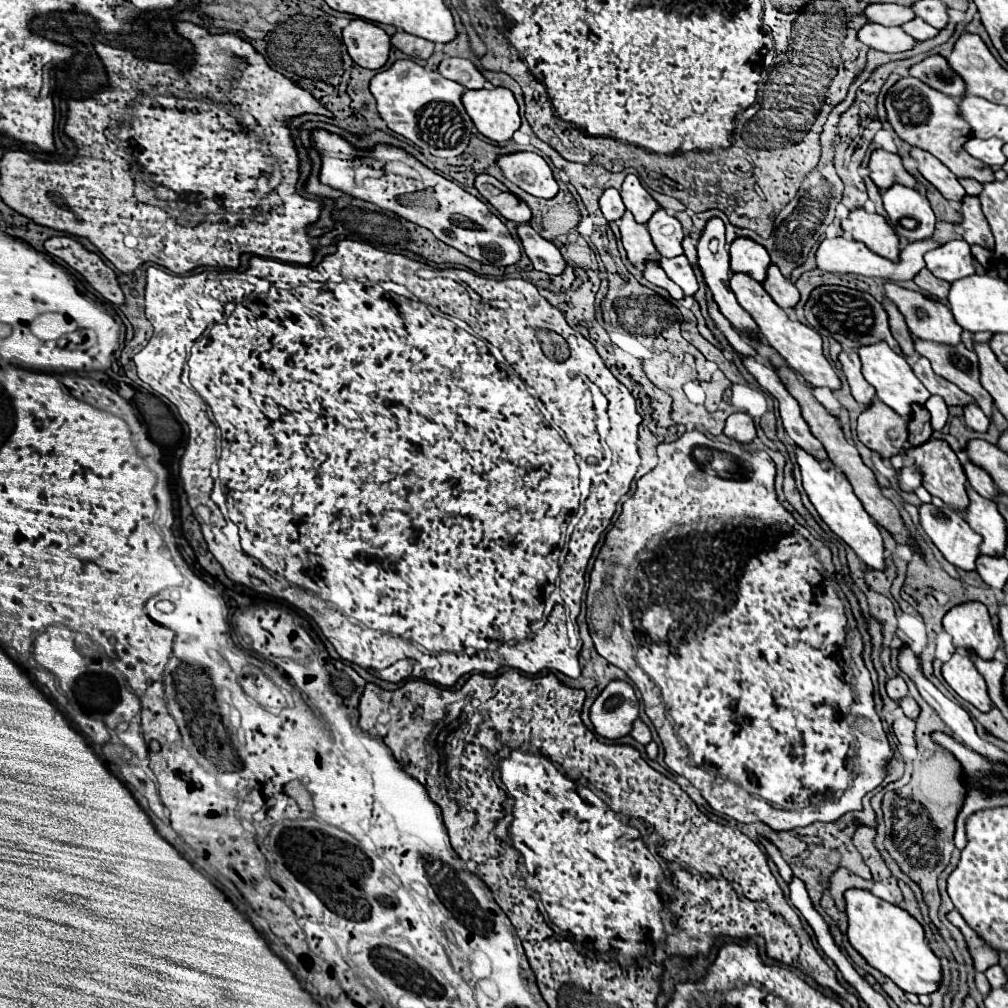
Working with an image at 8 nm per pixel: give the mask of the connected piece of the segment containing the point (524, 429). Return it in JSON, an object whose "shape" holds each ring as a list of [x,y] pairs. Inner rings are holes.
{"shape":[[[343,239],[343,241],[339,241],[339,243],[337,243],[337,251],[335,251],[335,253],[331,253],[331,255],[325,255],[325,257],[323,257],[323,261],[321,261],[321,263],[319,263],[319,265],[316,265],[316,266],[312,266],[312,267],[307,267],[307,265],[293,265],[293,264],[290,264],[290,263],[285,263],[285,262],[281,262],[281,261],[277,261],[277,260],[273,260],[273,259],[265,259],[265,258],[262,258],[262,257],[259,257],[259,256],[256,256],[256,255],[252,255],[252,256],[251,256],[251,258],[250,258],[250,261],[249,261],[249,268],[248,268],[248,269],[247,269],[247,271],[245,271],[245,272],[244,272],[244,273],[242,273],[242,274],[241,274],[241,275],[239,275],[239,276],[237,276],[237,278],[235,278],[235,277],[234,277],[234,278],[220,278],[220,277],[217,277],[217,278],[212,278],[212,279],[211,279],[211,277],[210,277],[210,278],[209,278],[209,277],[208,277],[208,276],[207,276],[207,271],[201,271],[201,273],[191,273],[191,275],[185,275],[185,277],[183,277],[183,275],[175,275],[175,273],[169,273],[169,271],[165,271],[165,269],[161,269],[161,267],[157,267],[157,266],[154,266],[154,265],[152,265],[152,266],[150,266],[150,267],[147,267],[147,287],[145,287],[145,315],[147,315],[147,319],[149,319],[149,321],[151,321],[151,325],[153,325],[153,329],[155,329],[155,331],[153,331],[153,337],[151,337],[151,341],[149,341],[149,343],[147,343],[147,347],[145,347],[145,349],[141,349],[141,351],[139,351],[139,353],[137,353],[137,355],[135,355],[135,357],[133,357],[133,361],[135,361],[135,365],[137,365],[137,375],[139,375],[139,379],[141,379],[141,381],[145,381],[145,383],[147,383],[147,385],[151,385],[151,387],[153,387],[153,389],[155,389],[155,391],[157,391],[157,393],[159,393],[159,395],[163,395],[163,397],[167,397],[167,399],[169,399],[169,401],[171,401],[171,403],[173,403],[173,405],[177,405],[177,409],[179,409],[179,415],[181,415],[181,419],[183,419],[183,421],[185,421],[185,423],[187,423],[187,425],[189,425],[189,443],[187,443],[187,449],[185,449],[185,453],[183,453],[183,457],[181,457],[181,479],[183,479],[183,485],[185,485],[185,491],[187,491],[187,497],[189,497],[189,505],[191,505],[191,509],[193,509],[193,513],[195,513],[195,517],[197,517],[197,519],[199,519],[199,523],[201,523],[201,531],[203,531],[203,537],[205,537],[205,541],[207,541],[207,547],[209,547],[209,551],[211,551],[211,553],[213,553],[213,555],[215,555],[215,559],[217,559],[217,561],[219,561],[219,563],[221,563],[221,565],[223,565],[223,569],[225,569],[225,575],[227,575],[227,577],[229,577],[229,579],[231,579],[231,581],[235,581],[235,583],[241,583],[241,585],[247,585],[247,587],[251,587],[251,589],[257,589],[257,591],[259,591],[259,593],[267,593],[267,595],[271,595],[271,597],[277,597],[277,599],[285,599],[285,601],[287,601],[287,603],[291,603],[291,605],[293,605],[293,607],[297,607],[297,609],[299,609],[299,611],[303,611],[303,613],[307,613],[307,615],[309,615],[309,617],[313,617],[313,621],[315,621],[315,623],[317,623],[317,625],[319,625],[319,629],[321,629],[321,631],[323,631],[323,635],[325,635],[325,637],[327,637],[327,639],[329,639],[329,641],[331,641],[331,645],[333,645],[333,647],[335,647],[335,649],[337,649],[337,653],[339,653],[339,655],[341,655],[341,657],[343,657],[343,659],[347,659],[347,661],[351,661],[351,663],[357,663],[357,665],[361,665],[361,667],[365,667],[365,669],[377,669],[377,671],[381,671],[381,669],[385,669],[385,667],[391,667],[391,681],[393,681],[393,683],[397,683],[397,681],[401,681],[401,679],[425,679],[425,681],[431,681],[431,683],[437,683],[437,685],[443,685],[443,687],[449,687],[449,685],[453,685],[453,683],[455,683],[455,681],[457,681],[457,679],[459,679],[459,677],[461,677],[461,675],[465,675],[465,673],[471,673],[471,671],[475,671],[475,673],[493,673],[493,671],[497,671],[497,669],[499,669],[499,667],[513,667],[513,669],[517,669],[517,671],[523,671],[523,673],[539,673],[539,671],[545,671],[545,669],[547,669],[547,671],[553,671],[553,673],[557,673],[557,671],[559,671],[559,673],[565,673],[565,675],[569,675],[569,677],[571,677],[571,675],[573,675],[573,673],[577,673],[577,665],[579,665],[579,661],[577,661],[577,653],[579,653],[579,651],[581,651],[581,648],[582,648],[582,642],[581,642],[581,639],[580,639],[580,636],[579,636],[579,631],[578,631],[578,624],[577,624],[577,617],[578,617],[578,615],[579,615],[579,614],[580,614],[580,611],[581,611],[581,601],[582,601],[582,597],[583,597],[583,596],[584,596],[584,592],[585,592],[585,569],[587,569],[587,563],[589,563],[589,557],[591,557],[591,553],[593,553],[593,547],[595,547],[595,543],[597,543],[597,541],[599,541],[599,537],[601,537],[601,533],[603,533],[603,531],[605,531],[605,529],[607,529],[607,525],[609,525],[609,521],[611,521],[611,517],[613,517],[613,513],[615,513],[615,507],[617,507],[617,501],[619,501],[619,499],[621,499],[621,497],[623,497],[623,495],[627,495],[627,491],[629,491],[629,485],[631,485],[631,481],[633,481],[633,477],[635,477],[635,471],[637,471],[637,465],[639,465],[639,453],[637,453],[637,445],[635,445],[635,441],[637,441],[637,425],[639,425],[639,421],[641,421],[641,417],[639,417],[639,413],[637,413],[637,411],[635,411],[635,401],[633,401],[633,397],[631,397],[631,393],[629,393],[629,391],[627,391],[627,389],[625,389],[625,387],[623,387],[623,385],[621,385],[621,383],[619,383],[619,381],[617,381],[617,379],[615,379],[615,377],[613,377],[613,375],[611,375],[611,371],[609,371],[609,369],[607,369],[607,367],[605,367],[605,363],[603,363],[603,361],[601,361],[601,357],[599,357],[599,353],[597,353],[597,351],[595,351],[595,347],[593,347],[593,345],[591,345],[591,343],[589,343],[589,341],[587,341],[587,339],[585,339],[585,337],[583,337],[583,335],[581,335],[581,333],[577,333],[577,331],[575,331],[575,329],[571,329],[571,327],[569,327],[569,325],[567,325],[567,321],[565,321],[565,317],[563,317],[563,315],[561,315],[561,311],[559,311],[559,309],[555,309],[555,307],[553,307],[553,305],[551,305],[551,303],[549,303],[549,301],[547,301],[547,299],[545,299],[545,297],[541,297],[541,295],[539,295],[539,291],[537,291],[537,287],[535,287],[535,285],[533,285],[533,283],[529,283],[529,281],[526,281],[526,280],[525,280],[525,279],[513,279],[513,278],[506,278],[506,279],[503,279],[503,280],[496,280],[496,279],[494,279],[494,278],[489,278],[489,277],[484,277],[484,276],[478,276],[478,275],[476,275],[476,274],[474,274],[474,273],[473,273],[473,272],[472,272],[472,271],[470,271],[470,270],[464,270],[464,269],[458,269],[458,268],[448,268],[448,269],[444,269],[444,270],[438,270],[438,269],[433,269],[433,267],[431,267],[431,266],[430,266],[430,265],[427,265],[427,264],[426,264],[426,265],[425,265],[425,263],[424,263],[424,262],[422,262],[422,261],[420,261],[420,262],[421,262],[421,263],[422,263],[422,265],[415,265],[415,261],[417,261],[417,259],[411,259],[411,257],[407,257],[407,255],[401,255],[401,253],[387,253],[387,251],[381,251],[381,249],[375,249],[375,247],[373,247],[373,245],[367,245],[367,243],[359,243],[359,241],[351,241],[351,239]],[[535,329],[549,329],[549,331],[555,331],[555,333],[559,333],[559,335],[561,335],[561,337],[563,337],[563,339],[565,339],[565,341],[567,341],[567,343],[569,343],[569,349],[571,349],[571,355],[569,355],[569,359],[567,359],[567,361],[561,361],[561,363],[557,363],[557,361],[551,361],[551,359],[549,359],[549,357],[545,357],[545,353],[543,353],[543,351],[541,351],[541,345],[539,345],[539,339],[537,339],[537,337],[535,337]],[[592,392],[601,392],[601,393],[603,393],[603,396],[604,396],[604,399],[606,399],[606,403],[607,403],[607,404],[608,404],[608,405],[609,405],[609,407],[607,407],[607,415],[609,415],[609,421],[607,421],[607,423],[609,423],[609,427],[607,427],[607,433],[601,433],[601,435],[598,435],[598,433],[597,433],[597,429],[599,429],[599,427],[601,427],[601,421],[599,421],[599,419],[597,419],[597,411],[595,411],[595,409],[593,409],[593,396],[592,396]],[[319,405],[327,405],[327,425],[323,425],[323,417],[315,417],[315,421],[301,421],[301,417],[305,417],[305,415],[299,415],[299,411],[319,411]],[[491,465],[499,465],[499,469],[495,469],[495,473],[491,473]],[[252,557],[255,557],[255,559],[257,559],[257,561],[259,561],[259,563],[263,563],[263,565],[265,565],[265,567],[269,567],[269,569],[273,569],[273,573],[277,573],[277,575],[281,575],[281,577],[285,577],[285,579],[287,579],[287,581],[289,581],[289,583],[287,583],[287,581],[283,581],[283,579],[271,579],[271,577],[269,577],[269,575],[267,575],[267,577],[265,577],[265,579],[263,579],[263,577],[257,577],[257,575],[259,575],[259,573],[263,573],[263,569],[261,569],[261,567],[259,567],[259,565],[256,565],[256,562],[255,562],[255,560],[254,560],[254,559],[253,559],[253,558],[252,558]],[[558,577],[559,577],[559,578],[560,578],[560,580],[561,580],[561,582],[560,582],[560,591],[561,591],[561,597],[562,597],[562,602],[561,602],[561,603],[558,603],[558,604],[556,604],[556,605],[555,605],[555,607],[554,607],[554,609],[553,609],[553,610],[552,610],[552,612],[551,612],[551,614],[550,614],[550,615],[549,615],[549,616],[548,616],[548,618],[547,618],[547,622],[546,622],[546,625],[545,625],[545,626],[544,626],[544,628],[542,628],[542,629],[540,629],[540,630],[539,630],[539,631],[537,631],[537,632],[536,632],[536,633],[533,633],[533,637],[531,637],[531,635],[529,635],[529,633],[531,633],[531,623],[535,623],[535,621],[541,621],[541,619],[543,619],[543,609],[545,609],[545,603],[543,603],[543,601],[545,601],[545,599],[547,599],[547,597],[549,597],[549,593],[551,593],[551,591],[553,591],[553,589],[555,589],[555,580],[556,580],[556,579],[557,579],[557,578],[558,578]],[[565,621],[567,621],[567,659],[565,659],[565,655],[563,655],[563,653],[561,653],[561,651],[559,651],[559,647],[555,647],[555,655],[553,655],[553,649],[551,649],[551,647],[545,647],[545,645],[539,645],[539,643],[541,643],[541,641],[535,641],[535,639],[541,639],[541,637],[537,637],[537,635],[547,635],[547,631],[551,631],[551,625],[553,625],[553,627],[557,627],[557,625],[559,625],[559,623],[563,623],[563,625],[561,625],[561,627],[565,627]]]}

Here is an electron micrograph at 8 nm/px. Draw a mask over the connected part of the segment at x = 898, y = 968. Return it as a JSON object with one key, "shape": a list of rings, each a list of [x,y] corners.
{"shape":[[[847,889],[845,891],[845,907],[847,907],[847,939],[857,949],[865,961],[887,975],[895,985],[903,991],[921,995],[933,993],[941,979],[941,965],[939,959],[927,945],[925,931],[915,917],[911,917],[905,909],[887,903],[875,897],[869,891],[861,889]]]}

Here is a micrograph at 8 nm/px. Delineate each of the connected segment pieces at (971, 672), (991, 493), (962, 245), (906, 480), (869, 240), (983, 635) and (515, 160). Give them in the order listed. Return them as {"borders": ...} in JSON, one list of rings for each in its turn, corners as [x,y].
{"borders":[[[[957,649],[949,661],[943,663],[943,679],[951,685],[951,689],[975,705],[979,711],[989,711],[991,709],[991,699],[987,695],[985,679],[981,673],[975,669],[971,657],[963,651]]],[[[959,453],[959,459],[961,459],[963,467],[965,467],[965,475],[967,475],[969,485],[971,485],[979,495],[989,497],[989,499],[995,501],[995,497],[999,497],[999,489],[995,487],[993,479],[991,479],[981,467],[977,467],[977,465],[973,465],[969,459],[965,459],[963,453]]],[[[949,241],[925,255],[927,269],[945,281],[957,281],[975,273],[967,241]]],[[[903,467],[901,471],[897,471],[897,481],[901,491],[913,493],[917,487],[921,487],[921,473],[915,467]]],[[[855,209],[847,219],[841,221],[841,227],[849,231],[855,241],[865,243],[873,253],[891,261],[899,261],[899,237],[885,217],[867,213],[865,209]]],[[[979,601],[951,607],[943,617],[943,627],[953,637],[955,647],[973,649],[983,659],[991,659],[999,647],[999,635],[991,625],[987,607]]],[[[517,151],[509,155],[499,155],[497,165],[511,183],[515,183],[517,187],[535,197],[549,199],[555,197],[559,191],[551,167],[537,153]]]]}

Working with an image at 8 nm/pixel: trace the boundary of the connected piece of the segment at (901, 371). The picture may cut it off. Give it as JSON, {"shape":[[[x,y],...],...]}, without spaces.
{"shape":[[[877,341],[875,345],[863,345],[857,349],[857,353],[859,353],[859,359],[863,363],[863,377],[875,387],[877,397],[885,405],[895,409],[899,415],[909,417],[911,415],[911,403],[923,405],[929,399],[927,389],[923,387],[923,383],[917,381],[913,369],[905,361],[905,357],[899,357],[885,341]]]}

